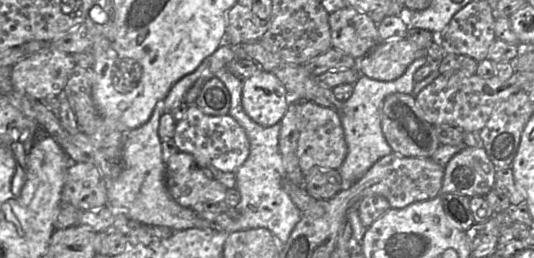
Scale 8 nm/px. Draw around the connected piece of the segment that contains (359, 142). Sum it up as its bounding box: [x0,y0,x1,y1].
[338,56,428,188]

